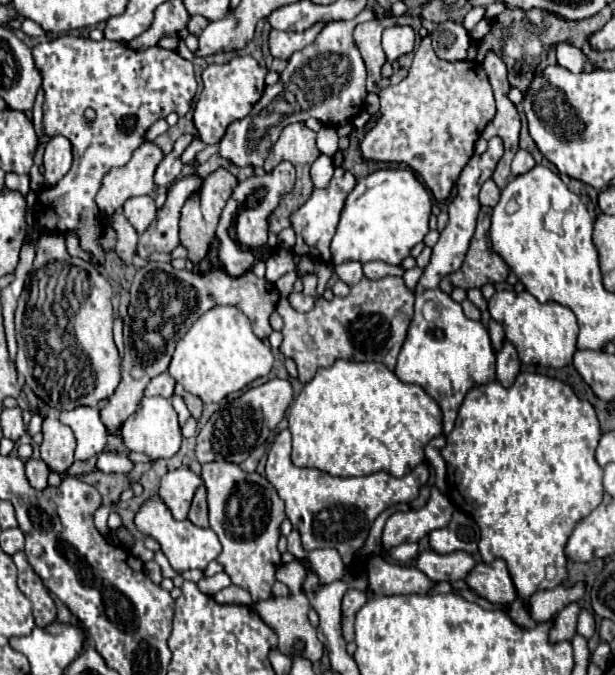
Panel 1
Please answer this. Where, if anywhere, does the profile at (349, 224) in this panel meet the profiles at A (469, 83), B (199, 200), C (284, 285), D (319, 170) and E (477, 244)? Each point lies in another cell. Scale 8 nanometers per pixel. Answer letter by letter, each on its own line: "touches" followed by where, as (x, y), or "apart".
A: touches (422, 183)
B: apart
C: apart
D: apart
E: apart

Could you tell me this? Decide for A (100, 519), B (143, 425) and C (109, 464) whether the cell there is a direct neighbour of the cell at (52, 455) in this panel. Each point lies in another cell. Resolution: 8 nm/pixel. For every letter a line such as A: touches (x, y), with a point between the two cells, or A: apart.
A: apart
B: apart
C: apart

